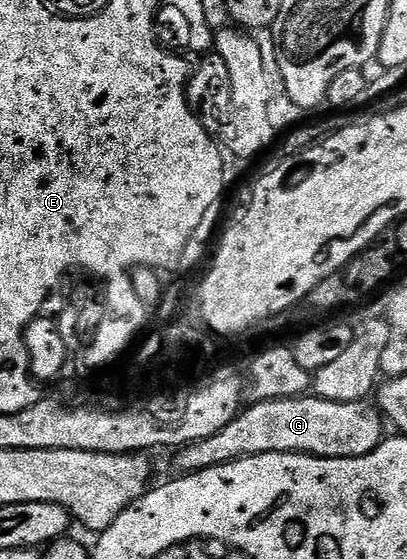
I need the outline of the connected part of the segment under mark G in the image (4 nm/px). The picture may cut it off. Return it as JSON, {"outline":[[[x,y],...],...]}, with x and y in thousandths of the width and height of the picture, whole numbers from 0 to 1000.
{"outline":[[[737,708],[730,712],[683,712],[658,719],[629,719],[609,725],[543,773],[489,791],[464,791],[428,807],[430,834],[442,850],[467,852],[511,841],[516,834],[550,834],[575,826],[580,819],[609,819],[624,812],[774,812],[784,819],[875,819],[914,812],[946,782],[941,771],[943,750],[934,735],[909,717],[889,719],[821,719],[771,708]]]}

